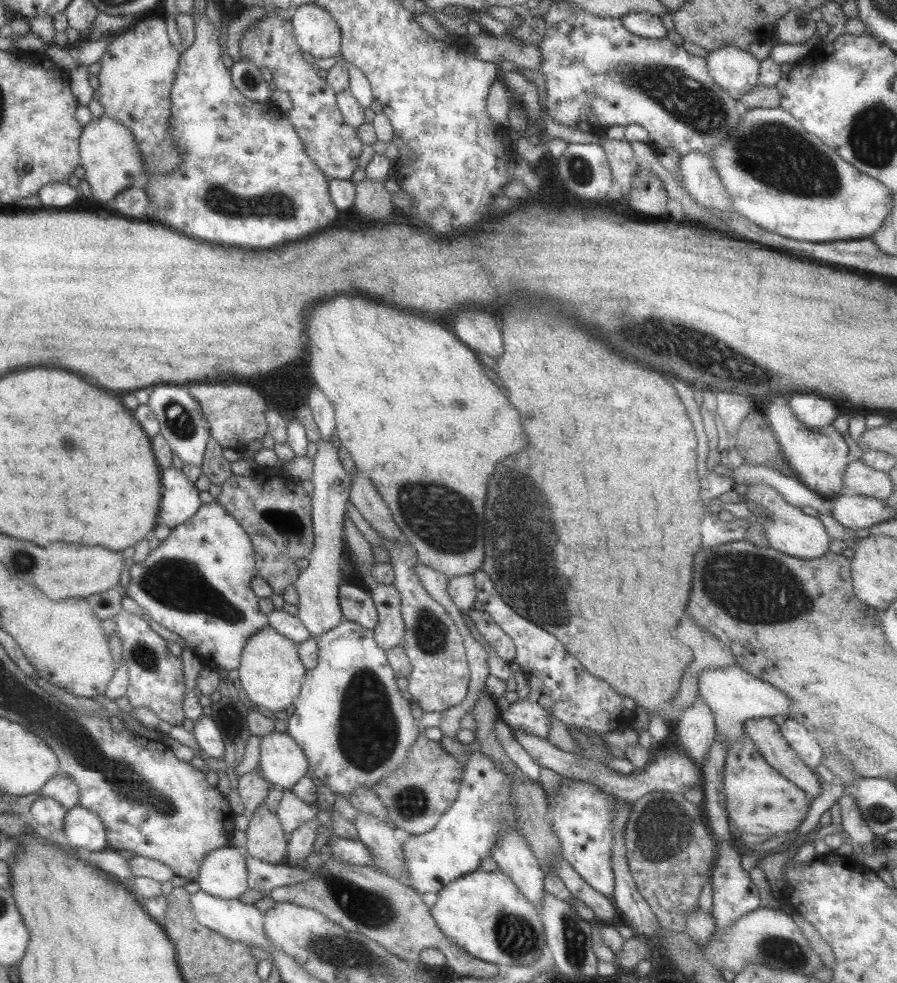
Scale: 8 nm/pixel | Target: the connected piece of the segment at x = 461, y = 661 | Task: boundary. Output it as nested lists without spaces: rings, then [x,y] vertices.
[[[377,534],[379,537],[381,537],[380,544],[382,544],[382,548],[384,551],[386,551],[390,558],[390,564],[392,566],[392,570],[394,571],[394,580],[392,582],[393,587],[395,590],[397,590],[399,598],[401,598],[401,616],[403,621],[403,637],[402,637],[402,644],[401,646],[404,648],[404,651],[406,652],[407,658],[409,659],[410,665],[411,665],[411,672],[409,672],[408,681],[407,681],[407,688],[406,690],[411,695],[413,701],[413,705],[416,709],[422,710],[423,712],[439,712],[444,711],[447,707],[453,707],[455,705],[458,705],[463,701],[465,698],[465,695],[468,691],[468,682],[470,679],[470,672],[468,671],[467,666],[467,656],[465,654],[465,646],[463,644],[463,638],[461,638],[461,634],[456,626],[455,620],[449,616],[449,613],[447,610],[445,610],[444,606],[441,606],[437,601],[433,600],[427,592],[425,592],[425,588],[421,586],[421,582],[419,582],[419,578],[417,578],[417,574],[415,574],[415,565],[419,565],[418,559],[415,559],[411,556],[410,552],[410,545],[408,543],[406,544],[398,544],[396,541],[387,541],[386,538],[383,538],[381,534]]]

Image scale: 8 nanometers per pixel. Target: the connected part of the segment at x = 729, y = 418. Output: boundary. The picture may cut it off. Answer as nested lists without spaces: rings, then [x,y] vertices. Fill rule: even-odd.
[[[717,392],[716,400],[716,414],[722,421],[721,426],[730,440],[733,438],[733,434],[737,432],[739,422],[745,418],[745,414],[749,410],[753,409],[751,406],[753,398],[749,398],[745,394],[737,396],[733,392]]]

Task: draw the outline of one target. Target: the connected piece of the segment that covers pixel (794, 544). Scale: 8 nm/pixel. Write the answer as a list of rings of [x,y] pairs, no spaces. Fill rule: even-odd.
[[[747,483],[746,497],[765,508],[765,521],[761,523],[767,538],[767,546],[773,550],[799,559],[817,558],[829,550],[830,538],[823,523],[817,517],[804,514],[799,507],[788,504],[777,489],[765,483]]]

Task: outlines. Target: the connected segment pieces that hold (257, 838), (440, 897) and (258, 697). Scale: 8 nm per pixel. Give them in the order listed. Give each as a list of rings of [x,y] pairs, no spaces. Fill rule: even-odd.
[[[263,802],[248,817],[248,821],[244,830],[246,840],[243,847],[247,854],[269,864],[284,863],[287,836],[276,815],[269,812]]]
[[[499,868],[492,871],[473,870],[470,874],[443,886],[437,894],[436,903],[428,908],[441,932],[461,947],[467,954],[490,962],[507,966],[527,966],[546,952],[546,936],[539,914],[533,904],[521,895],[513,882]]]
[[[267,624],[245,640],[237,671],[239,684],[245,691],[246,698],[272,713],[277,713],[294,704],[300,692],[305,668],[299,660],[293,640],[281,636]]]

